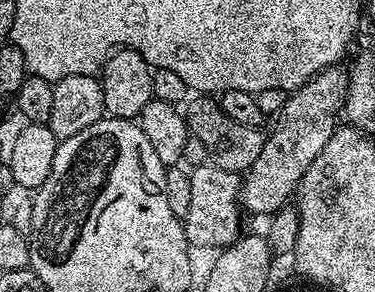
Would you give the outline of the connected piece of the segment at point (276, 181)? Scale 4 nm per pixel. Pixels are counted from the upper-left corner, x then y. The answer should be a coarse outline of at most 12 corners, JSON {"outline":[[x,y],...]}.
{"outline":[[349,70],[291,90],[246,170],[240,203],[293,200],[344,112]]}

